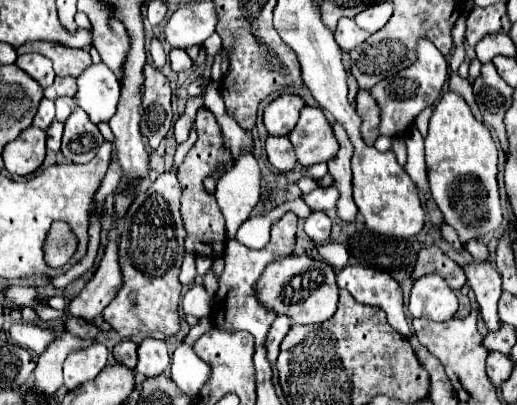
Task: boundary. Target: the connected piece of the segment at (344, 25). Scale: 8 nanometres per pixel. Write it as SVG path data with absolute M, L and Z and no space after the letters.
M342 18L342 20L338 20L336 32L334 32L336 44L338 44L342 50L346 50L346 52L350 52L350 50L354 50L356 46L360 46L368 36L370 36L370 32L358 28L352 18Z

